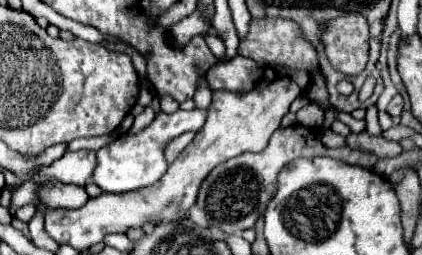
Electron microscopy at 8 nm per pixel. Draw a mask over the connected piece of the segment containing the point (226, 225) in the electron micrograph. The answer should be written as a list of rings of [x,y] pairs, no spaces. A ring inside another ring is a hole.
[[[300,125],[278,129],[270,137],[270,143],[264,151],[244,153],[240,157],[224,161],[220,167],[214,167],[208,173],[208,177],[204,179],[204,183],[200,185],[200,193],[198,193],[198,205],[204,209],[208,225],[218,227],[224,233],[234,233],[238,229],[254,227],[258,217],[264,213],[268,201],[276,193],[280,169],[286,163],[294,161],[296,157],[330,156],[334,159],[340,159],[340,161],[346,161],[350,165],[374,169],[374,165],[378,161],[376,155],[364,153],[364,151],[352,151],[352,149],[328,149],[316,137],[309,137],[312,133],[312,131],[306,132],[306,127]]]

